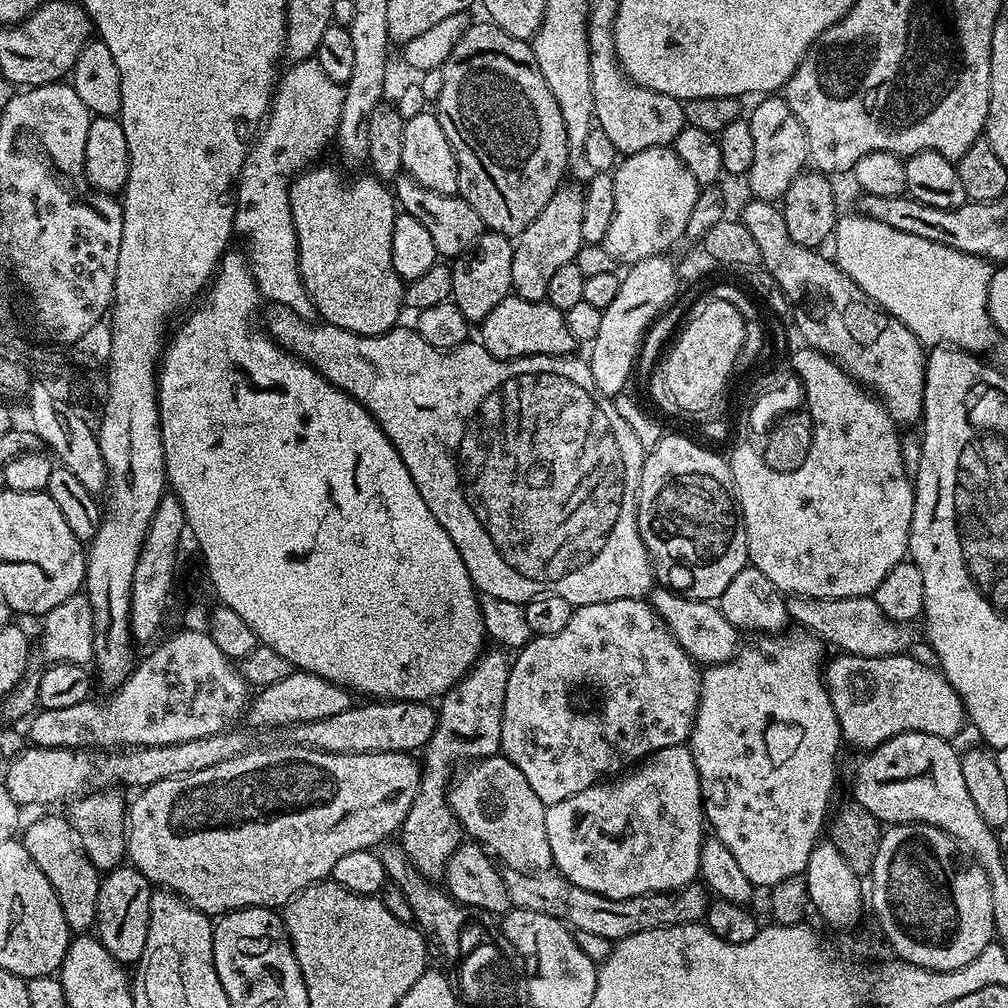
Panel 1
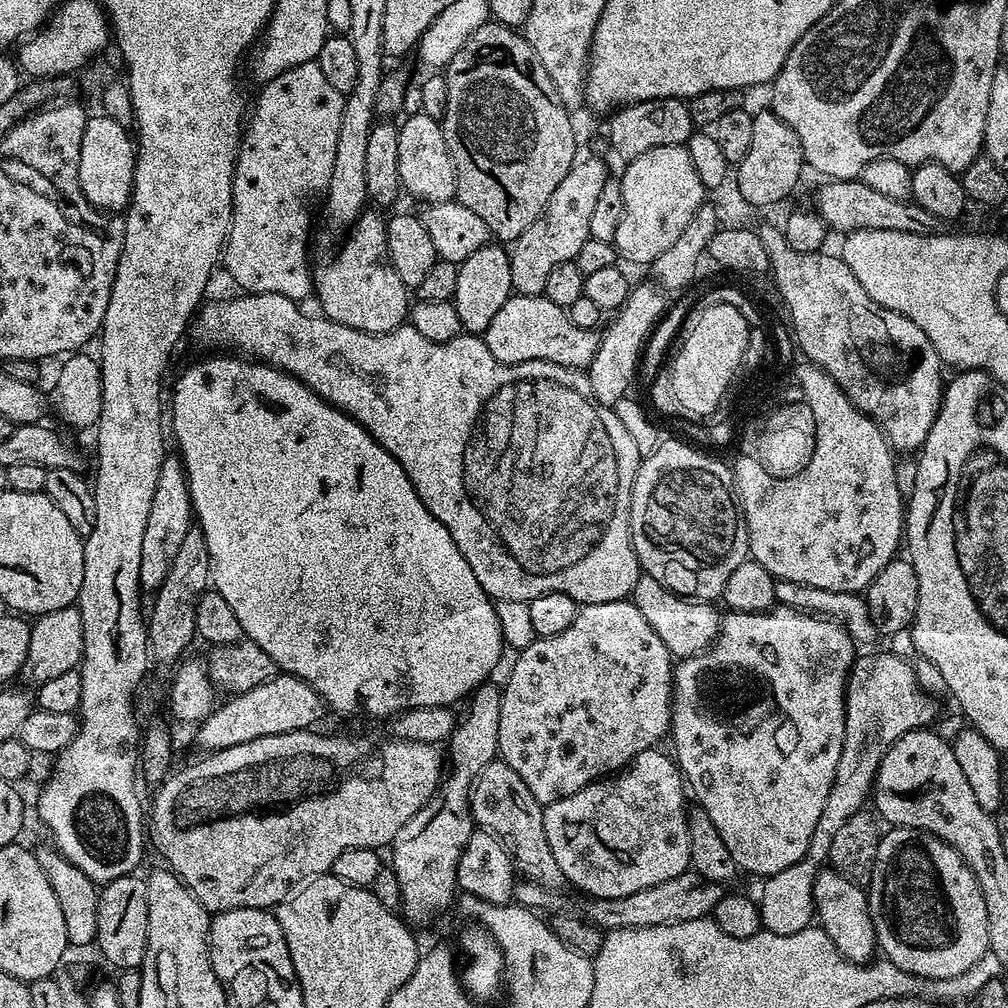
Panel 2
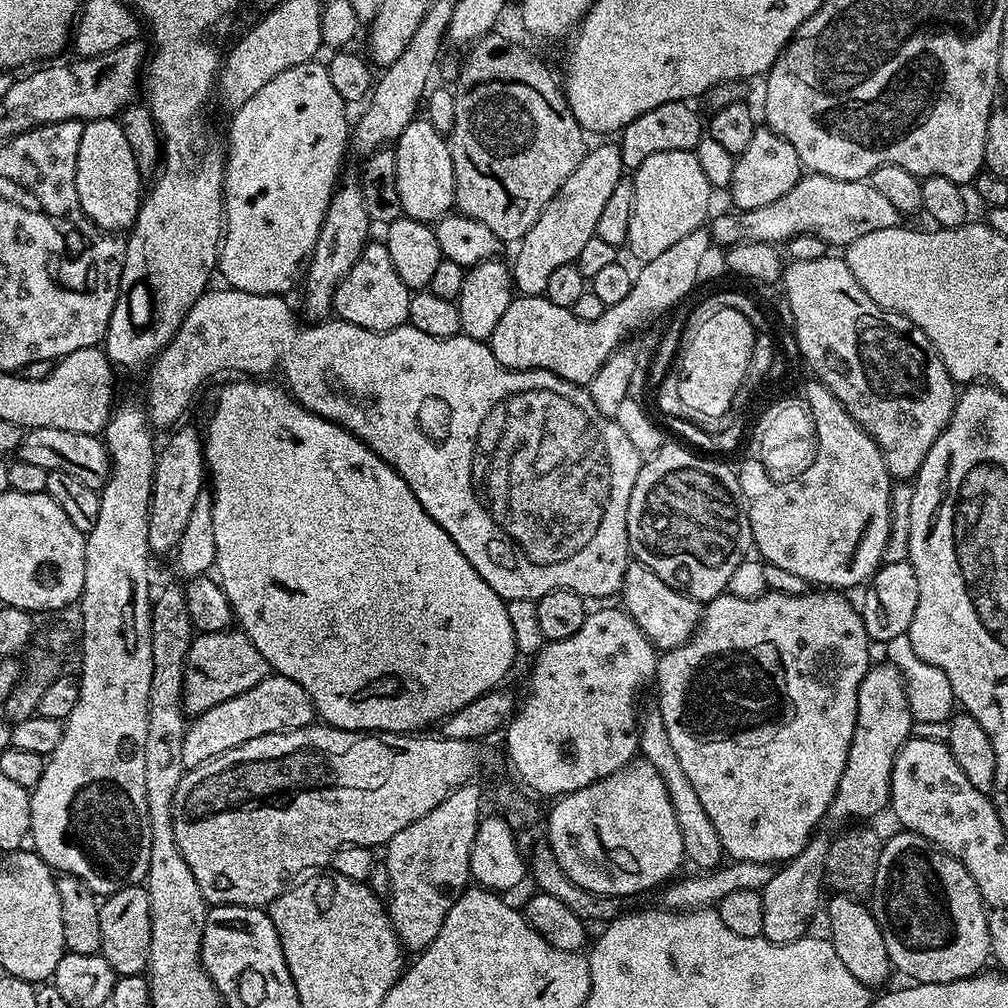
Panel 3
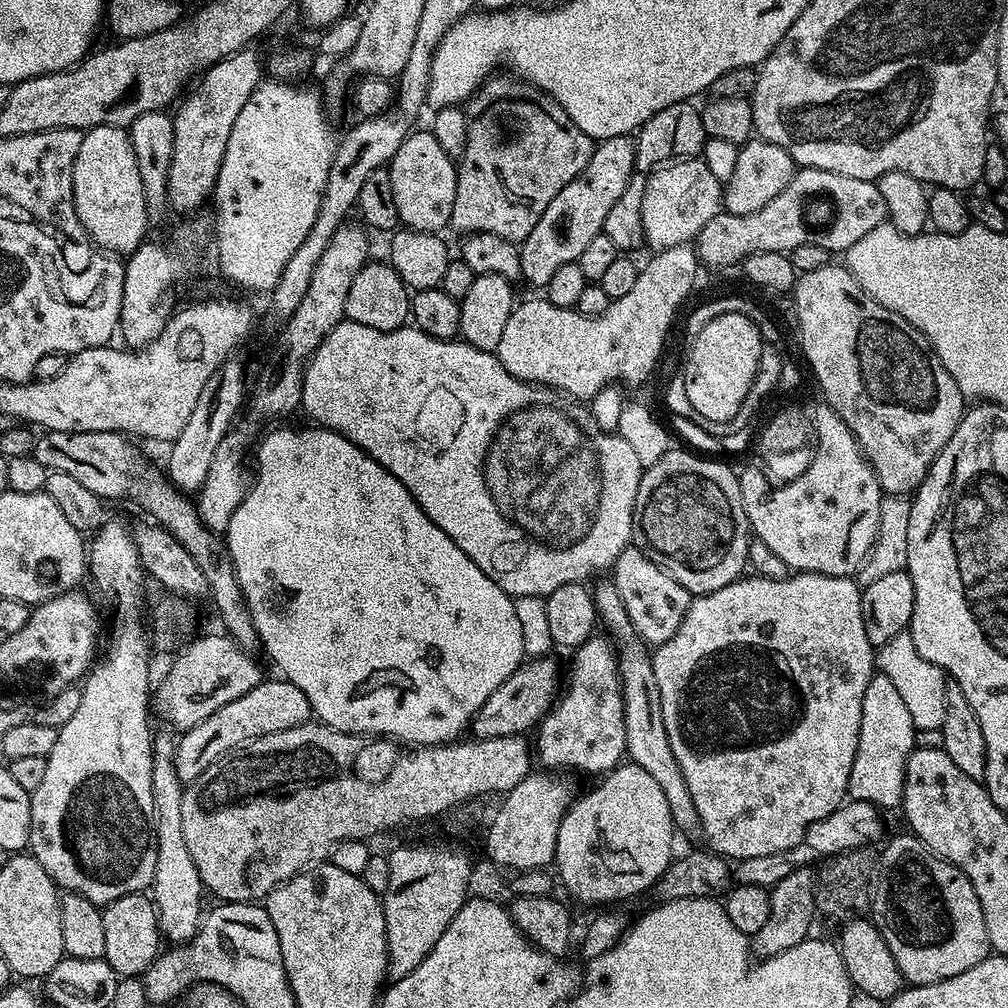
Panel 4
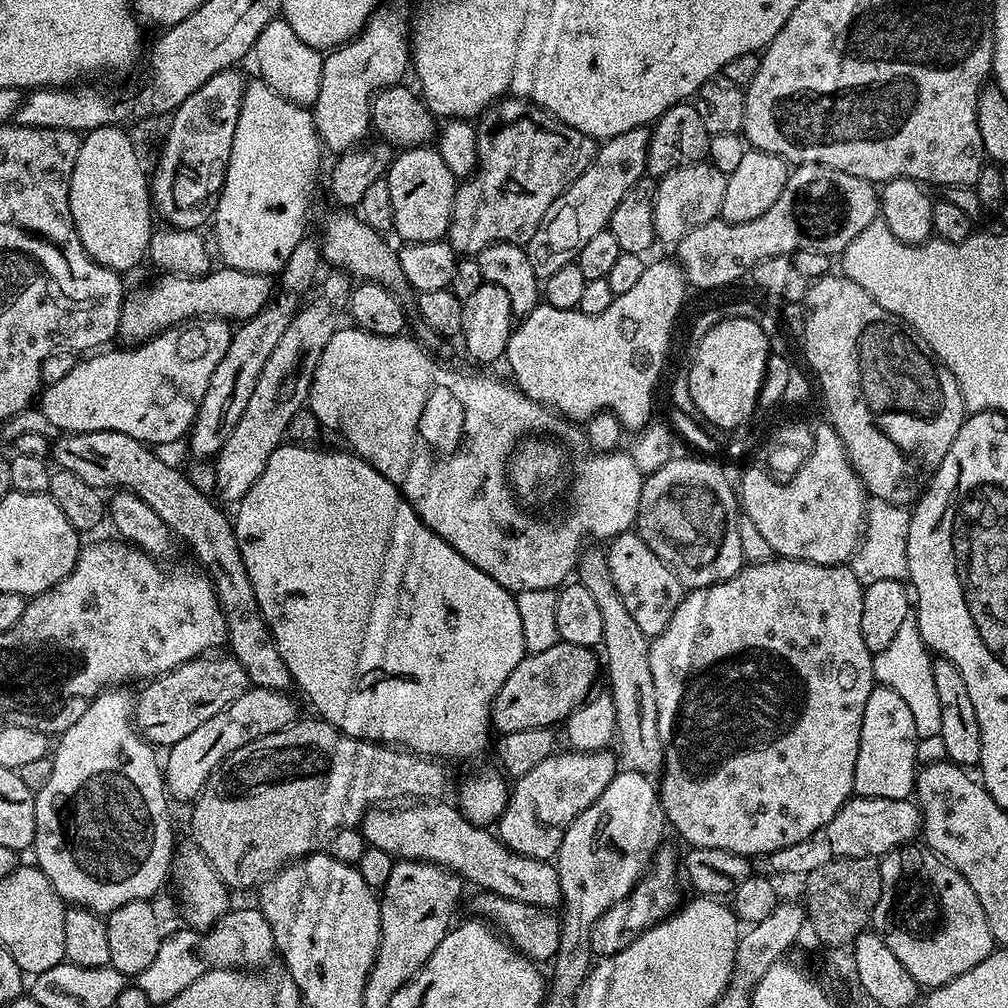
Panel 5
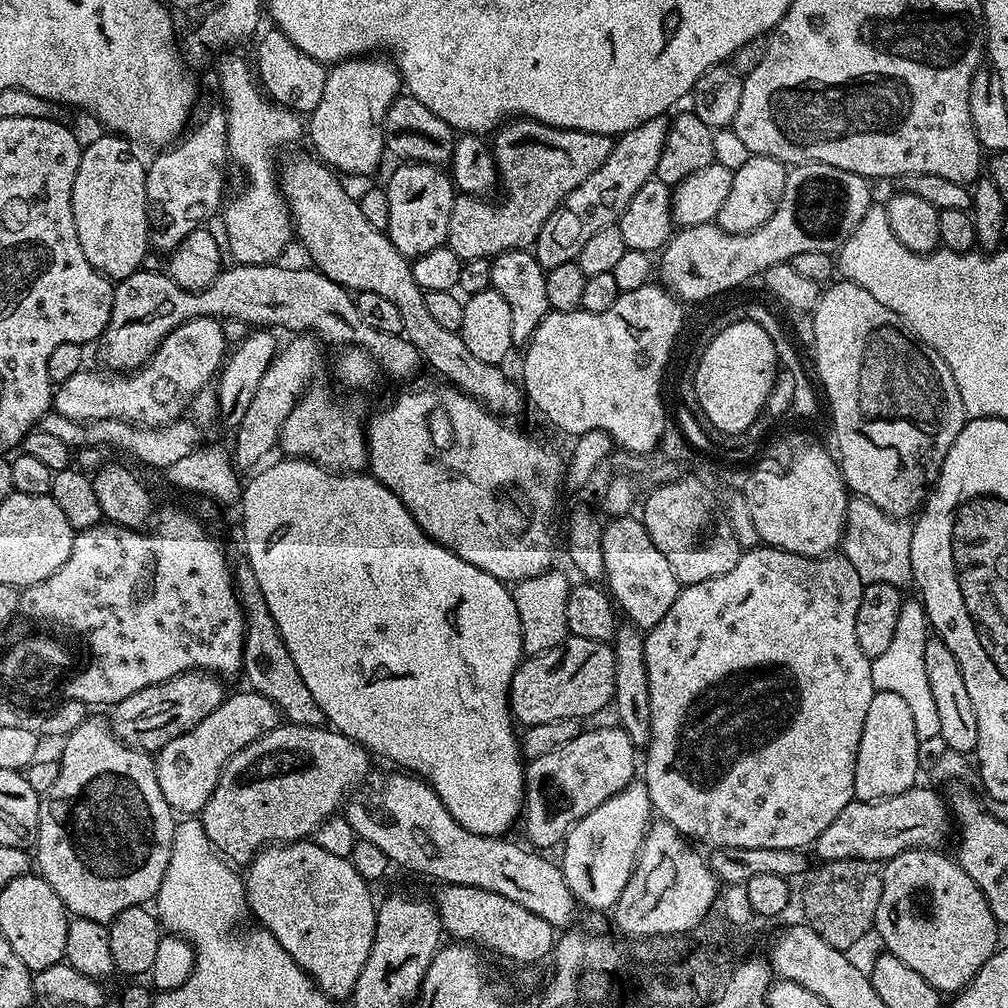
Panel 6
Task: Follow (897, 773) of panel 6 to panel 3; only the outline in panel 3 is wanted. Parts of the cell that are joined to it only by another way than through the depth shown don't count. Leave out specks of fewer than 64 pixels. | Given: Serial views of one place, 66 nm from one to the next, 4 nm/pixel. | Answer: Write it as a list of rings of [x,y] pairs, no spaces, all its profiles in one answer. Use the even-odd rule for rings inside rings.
[[[887,662],[873,663],[862,678],[862,686],[858,686],[856,729],[846,758],[846,770],[842,770],[836,797],[828,807],[829,821],[848,820],[851,816],[876,816],[889,807],[894,758],[900,745],[909,739],[911,728],[914,728],[914,721],[899,670]]]

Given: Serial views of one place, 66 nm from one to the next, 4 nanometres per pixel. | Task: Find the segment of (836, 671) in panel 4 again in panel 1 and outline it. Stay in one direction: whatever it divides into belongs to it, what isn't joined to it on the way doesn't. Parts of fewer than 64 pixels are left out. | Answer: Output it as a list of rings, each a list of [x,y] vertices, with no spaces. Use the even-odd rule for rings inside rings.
[[[792,630],[787,634],[760,634],[753,640],[756,640],[753,644],[745,643],[728,663],[713,664],[703,669],[696,720],[692,723],[692,734],[686,741],[686,747],[692,752],[694,766],[698,770],[700,797],[704,803],[704,819],[707,827],[726,845],[726,850],[734,854],[742,874],[750,878],[752,885],[757,889],[771,890],[792,876],[800,876],[807,869],[810,854],[821,839],[820,831],[822,833],[825,831],[826,821],[830,816],[828,803],[832,800],[832,787],[836,784],[836,751],[839,750],[840,744],[842,745],[842,737],[840,723],[834,714],[832,699],[822,675],[826,655],[824,656],[825,645],[820,637],[813,636],[807,630]]]

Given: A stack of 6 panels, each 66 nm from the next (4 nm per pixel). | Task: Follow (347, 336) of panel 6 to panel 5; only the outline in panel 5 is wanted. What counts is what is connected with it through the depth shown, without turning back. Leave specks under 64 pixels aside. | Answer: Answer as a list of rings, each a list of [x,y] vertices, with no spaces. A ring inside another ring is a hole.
[[[223,266],[200,276],[181,274],[158,276],[160,277],[149,288],[140,288],[137,292],[129,291],[124,297],[124,304],[120,307],[118,332],[121,337],[124,335],[126,339],[132,340],[128,342],[151,340],[153,336],[165,332],[176,324],[183,324],[185,320],[197,318],[215,318],[225,322],[249,320],[267,306],[274,291],[274,280],[271,276]]]

